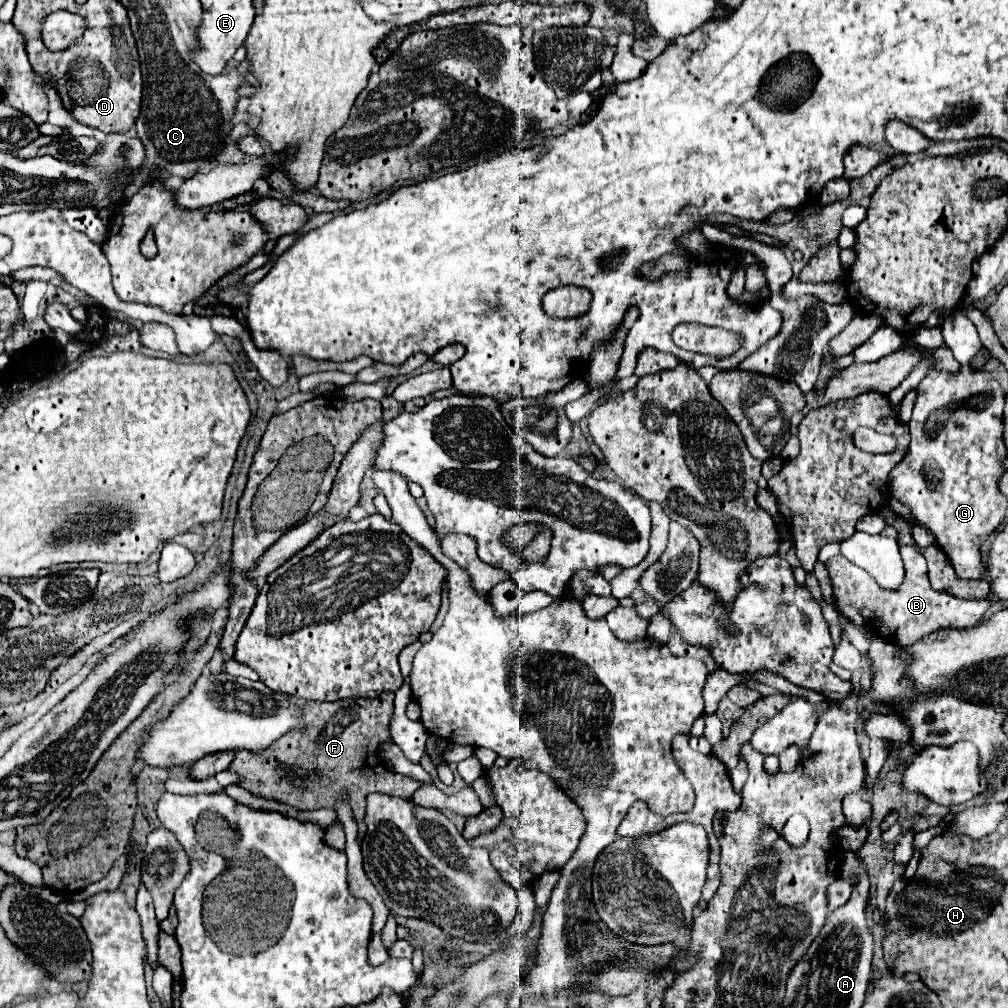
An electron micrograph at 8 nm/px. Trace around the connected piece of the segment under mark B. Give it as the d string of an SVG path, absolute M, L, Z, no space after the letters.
M904 546L900 552L906 566L906 580L896 592L884 592L872 580L872 576L868 576L868 572L848 562L842 554L826 562L834 604L844 618L870 630L872 636L880 636L896 644L912 644L912 640L920 640L938 628L970 628L982 620L988 608L988 600L956 600L956 596L934 592L928 580L926 558L918 552L918 548Z

